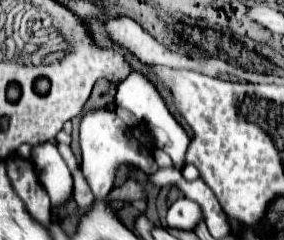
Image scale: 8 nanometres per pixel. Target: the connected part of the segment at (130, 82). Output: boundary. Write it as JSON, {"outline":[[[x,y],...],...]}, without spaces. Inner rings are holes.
{"outline":[[[132,72],[124,82],[120,82],[118,92],[116,92],[116,104],[122,106],[122,108],[126,108],[126,110],[130,110],[130,112],[138,118],[140,126],[146,128],[146,130],[154,136],[154,140],[158,140],[158,146],[160,146],[166,154],[170,154],[172,158],[176,156],[176,164],[182,164],[184,152],[186,152],[186,148],[188,148],[188,144],[190,144],[190,138],[186,136],[184,128],[176,122],[176,118],[168,112],[164,100],[162,100],[160,94],[156,92],[154,84],[152,84],[144,74]]]}

